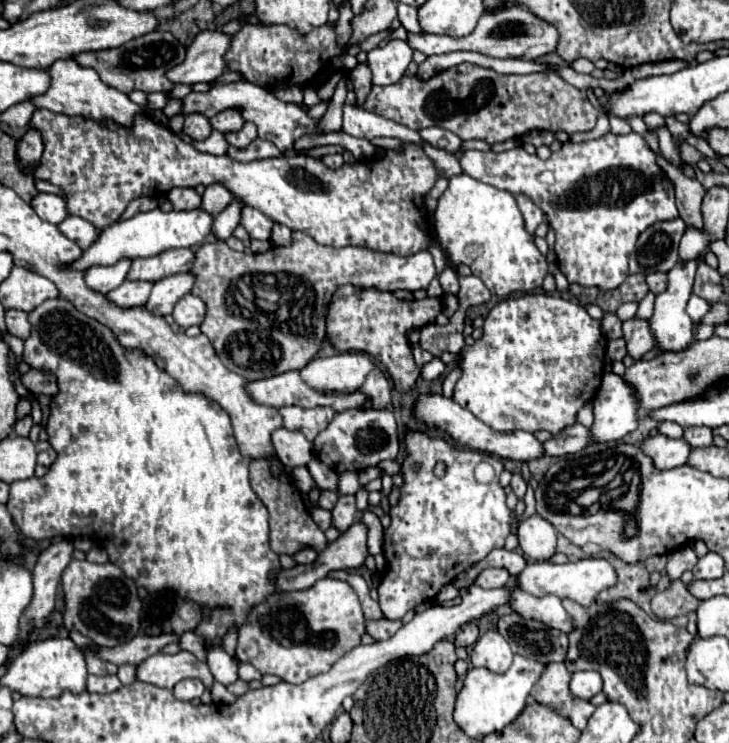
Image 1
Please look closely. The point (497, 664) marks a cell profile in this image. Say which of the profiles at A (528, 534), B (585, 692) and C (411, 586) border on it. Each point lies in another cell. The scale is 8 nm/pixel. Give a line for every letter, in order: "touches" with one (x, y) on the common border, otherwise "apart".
A: apart
B: apart
C: apart

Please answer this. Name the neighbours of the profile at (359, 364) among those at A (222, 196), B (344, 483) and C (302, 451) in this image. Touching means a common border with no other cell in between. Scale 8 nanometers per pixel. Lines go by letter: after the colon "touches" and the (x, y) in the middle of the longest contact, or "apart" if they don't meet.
A: apart
B: apart
C: apart

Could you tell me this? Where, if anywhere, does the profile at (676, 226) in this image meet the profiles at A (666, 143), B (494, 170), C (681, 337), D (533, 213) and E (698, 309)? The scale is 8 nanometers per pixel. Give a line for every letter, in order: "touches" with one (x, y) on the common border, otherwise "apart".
A: apart
B: touches (640, 234)
C: touches (672, 267)
D: apart
E: apart

